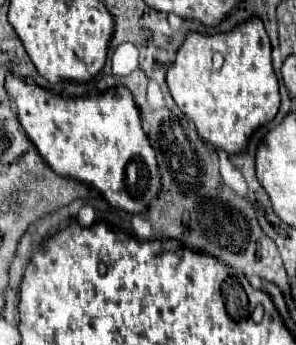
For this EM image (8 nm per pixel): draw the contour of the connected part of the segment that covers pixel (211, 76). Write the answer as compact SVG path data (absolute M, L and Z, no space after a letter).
M258 18L248 20L226 36L190 32L166 74L166 82L176 106L196 124L198 136L226 154L246 150L250 136L262 124L270 122L280 108L270 40Z

